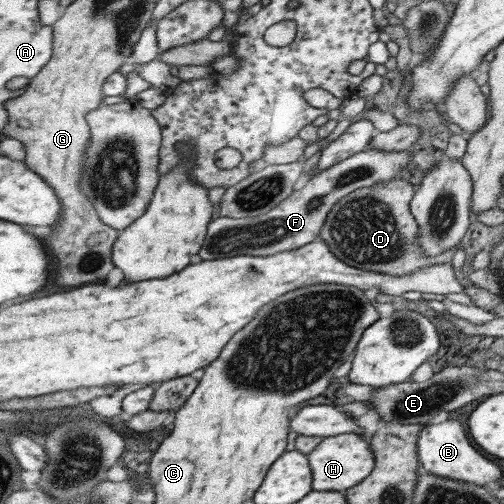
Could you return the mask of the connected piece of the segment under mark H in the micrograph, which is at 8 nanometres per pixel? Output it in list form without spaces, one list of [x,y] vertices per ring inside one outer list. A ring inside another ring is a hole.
[[[341,434],[322,439],[312,452],[309,452],[309,465],[312,468],[313,491],[345,492],[363,482],[372,471],[374,459],[371,449],[358,434]]]

